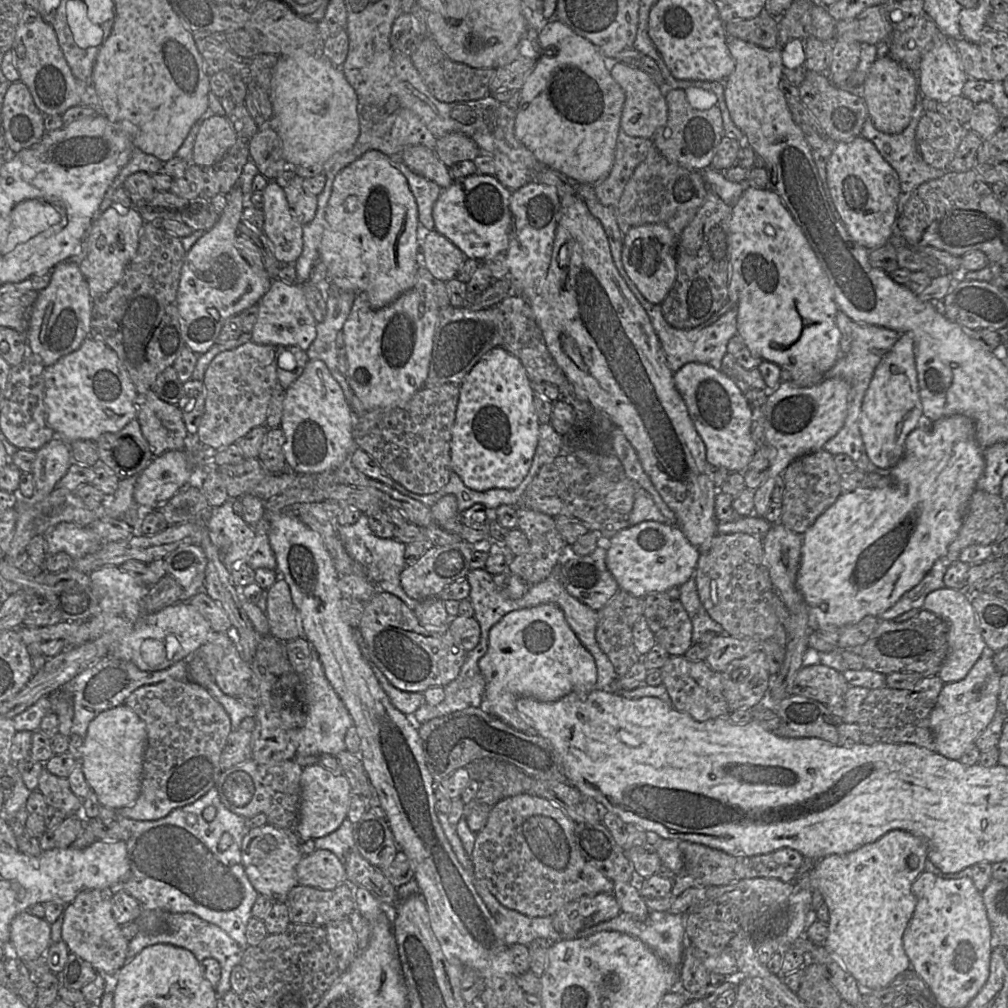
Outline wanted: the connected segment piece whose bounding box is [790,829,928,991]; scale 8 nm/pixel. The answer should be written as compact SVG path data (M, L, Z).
M894 829L855 851L818 860L797 888L810 888L822 894L829 910L829 934L824 944L814 944L804 934L790 947L809 954L815 945L824 945L864 991L890 985L897 975L911 967L903 948L903 935L917 904L912 884L925 871L927 858L924 839Z

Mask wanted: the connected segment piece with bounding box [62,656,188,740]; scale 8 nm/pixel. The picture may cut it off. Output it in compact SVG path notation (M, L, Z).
M104 656L95 665L88 667L70 682L63 685L63 689L73 697L74 715L72 719L72 734L78 734L84 740L90 722L101 712L125 704L130 694L144 685L157 684L167 680L186 680L187 660L181 660L172 666L155 672L140 670L134 663L112 656Z

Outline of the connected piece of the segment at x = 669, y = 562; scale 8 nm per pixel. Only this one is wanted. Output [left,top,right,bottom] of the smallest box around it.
[606,521,698,598]

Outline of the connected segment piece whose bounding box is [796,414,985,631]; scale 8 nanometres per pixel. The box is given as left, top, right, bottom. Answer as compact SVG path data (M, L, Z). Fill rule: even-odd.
M957 414L934 422L924 421L906 438L904 455L893 468L891 484L884 488L859 488L841 494L802 535L801 560L796 578L796 586L801 592L809 613L810 630L836 629L841 626L858 623L868 615L879 617L890 609L909 590L918 585L930 571L935 561L944 557L949 545L957 537L963 524L970 498L977 489L977 482L983 474L985 460L983 449L975 437L975 424L971 418Z

